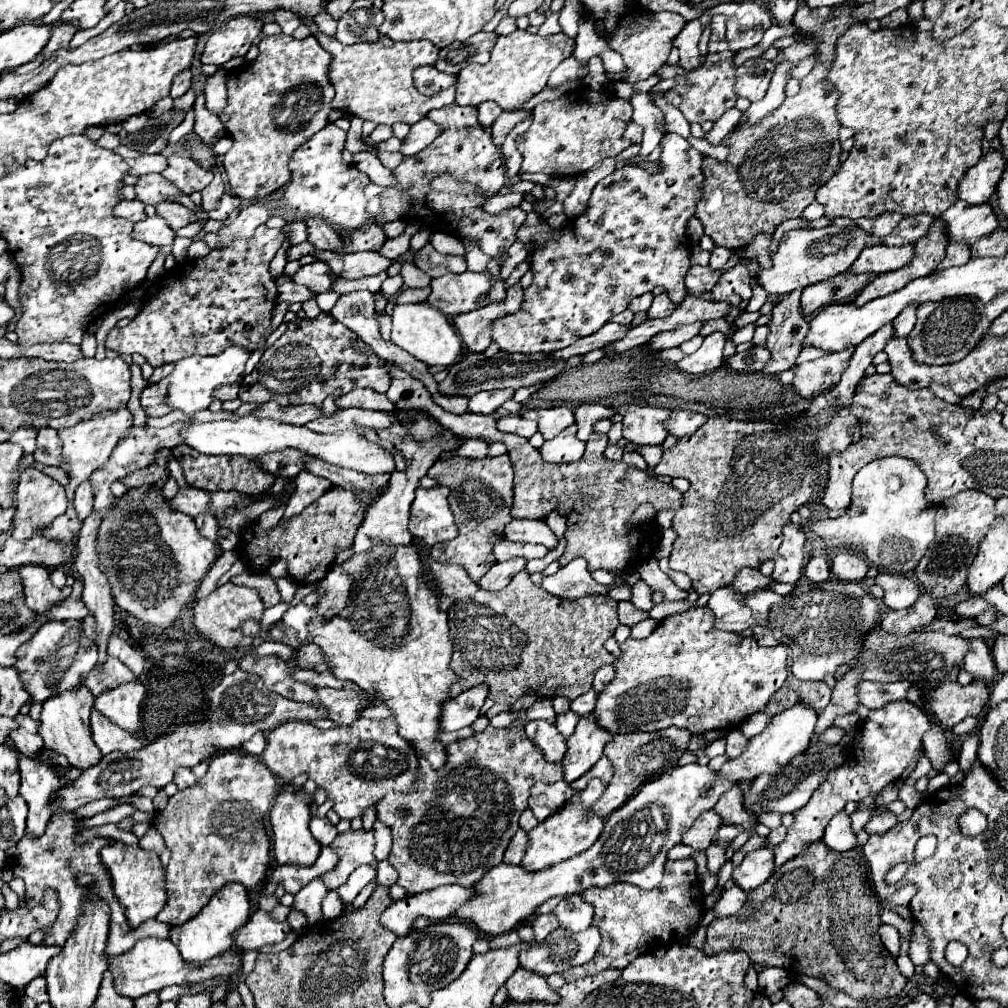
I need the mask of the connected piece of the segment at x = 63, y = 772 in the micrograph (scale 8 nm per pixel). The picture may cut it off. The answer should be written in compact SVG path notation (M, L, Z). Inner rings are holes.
M44 749L38 757L30 759L26 755L20 755L20 773L22 773L22 785L20 785L20 795L26 799L28 803L28 819L26 819L26 837L30 839L38 839L38 835L42 835L42 831L46 829L46 823L50 821L50 797L64 787L66 783L72 783L74 779L80 777L80 769L74 769L66 763L66 759L62 755L50 753L48 749Z

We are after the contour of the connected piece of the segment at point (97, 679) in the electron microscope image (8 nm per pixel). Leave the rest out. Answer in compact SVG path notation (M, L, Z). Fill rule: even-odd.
M108 657L104 667L96 667L88 673L84 685L92 691L92 697L102 695L102 691L120 687L122 683L134 683L138 681L138 677L134 673L130 673L130 669L126 669L118 659Z

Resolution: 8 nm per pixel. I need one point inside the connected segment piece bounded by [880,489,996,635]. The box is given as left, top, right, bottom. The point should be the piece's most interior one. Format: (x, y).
(961, 521)

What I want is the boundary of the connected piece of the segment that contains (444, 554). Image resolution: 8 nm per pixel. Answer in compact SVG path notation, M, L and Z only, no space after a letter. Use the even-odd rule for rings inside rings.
M508 455L500 457L450 457L436 461L428 475L436 479L440 485L450 489L450 503L456 517L458 535L446 543L438 543L430 549L430 557L440 563L462 565L472 581L478 581L494 563L492 547L504 539L504 527L510 523L510 507L512 507L512 479L514 471Z

